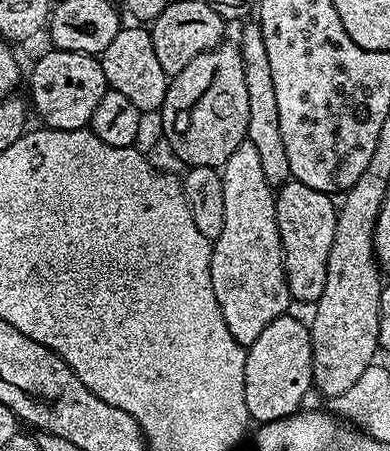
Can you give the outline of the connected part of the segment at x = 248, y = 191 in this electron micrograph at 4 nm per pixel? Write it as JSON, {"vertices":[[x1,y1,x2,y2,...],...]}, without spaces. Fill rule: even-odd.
{"vertices":[[244,140,220,167,224,183,224,227,212,243,210,274,220,315,243,347,256,343,272,319,283,316,292,305,282,262,280,231,276,223,275,190,264,179,260,155]]}

